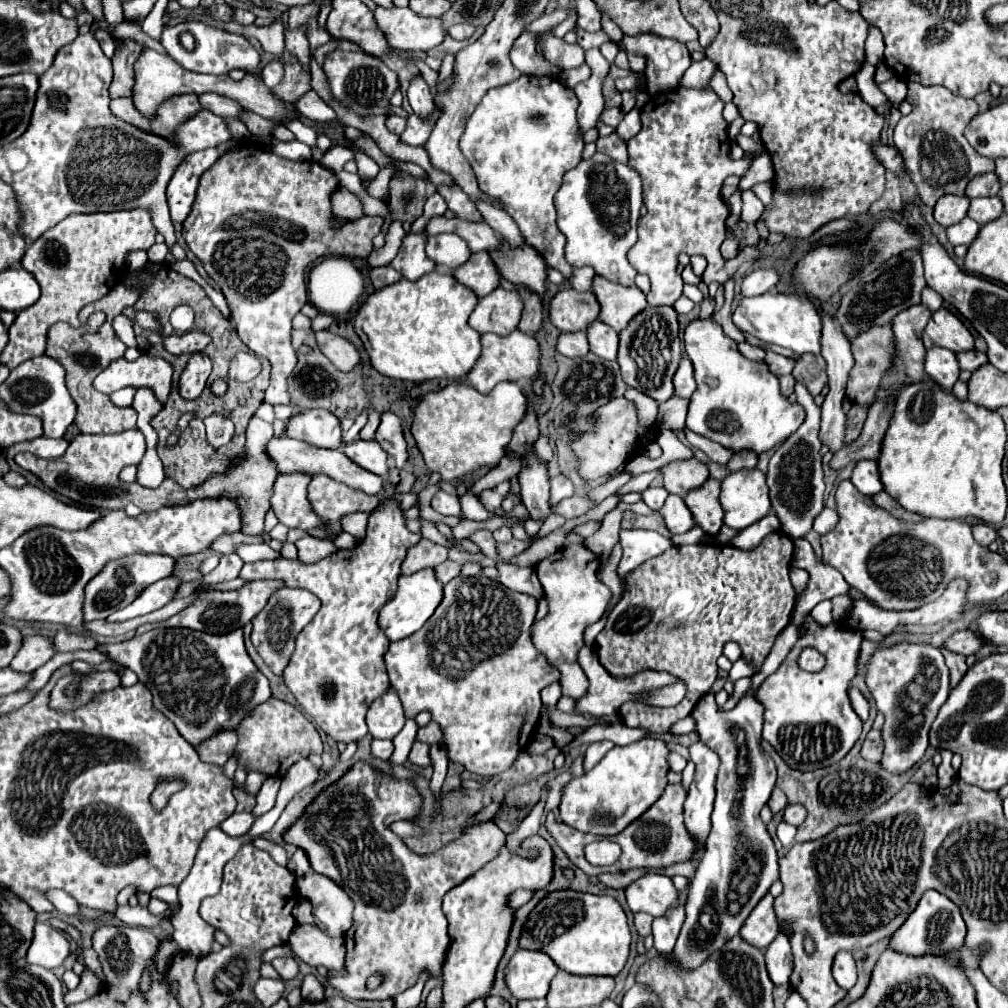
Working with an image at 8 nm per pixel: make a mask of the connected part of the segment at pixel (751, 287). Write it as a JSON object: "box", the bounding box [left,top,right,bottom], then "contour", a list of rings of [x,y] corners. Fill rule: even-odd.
{"box":[741,268,779,296],"contour":[[[761,268],[747,274],[741,282],[741,294],[743,296],[761,296],[769,290],[773,290],[779,282],[779,274],[775,268]]]}

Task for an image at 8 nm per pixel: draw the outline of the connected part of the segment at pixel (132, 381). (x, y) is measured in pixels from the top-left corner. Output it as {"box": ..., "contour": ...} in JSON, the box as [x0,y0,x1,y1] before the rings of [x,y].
{"box":[93,354,173,404],"contour":[[[141,354],[135,362],[129,362],[125,358],[111,362],[95,378],[93,386],[103,394],[111,394],[127,386],[149,388],[163,404],[171,394],[171,378],[173,366],[169,362],[165,362],[161,357]]]}

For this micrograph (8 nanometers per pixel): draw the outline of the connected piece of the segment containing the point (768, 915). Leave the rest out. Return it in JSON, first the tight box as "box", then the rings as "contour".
{"box":[741,894,779,950],"contour":[[[767,894],[759,900],[755,910],[749,914],[747,922],[743,924],[741,938],[747,944],[765,950],[775,940],[777,934],[779,934],[779,924],[773,910],[773,896]]]}

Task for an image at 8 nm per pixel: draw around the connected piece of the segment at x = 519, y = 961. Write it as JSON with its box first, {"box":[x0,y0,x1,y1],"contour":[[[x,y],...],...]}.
{"box":[507,950,559,998],"contour":[[[517,950],[507,966],[507,986],[515,998],[545,998],[553,976],[559,972],[555,962],[537,950]]]}

